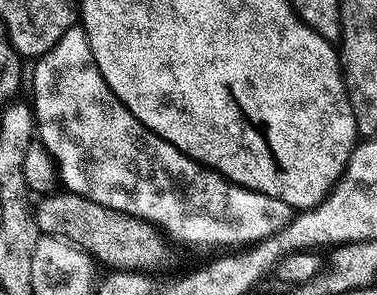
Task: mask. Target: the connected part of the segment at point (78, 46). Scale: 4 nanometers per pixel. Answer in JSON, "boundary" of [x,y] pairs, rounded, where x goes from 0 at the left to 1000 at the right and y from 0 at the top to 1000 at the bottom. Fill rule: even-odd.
{"boundary":[[[204,88],[175,102],[175,115],[164,115],[164,129],[154,129],[149,153],[119,190],[103,193],[93,217],[95,234],[85,244],[85,339],[80,336],[80,363],[90,383],[90,434],[101,451],[103,485],[114,488],[119,508],[143,536],[156,620],[178,647],[207,658],[218,671],[239,671],[239,685],[260,685],[284,705],[324,712],[350,732],[371,732],[377,742],[411,759],[448,803],[462,814],[464,807],[483,814],[493,827],[666,834],[687,814],[703,814],[706,803],[721,800],[748,763],[775,742],[780,712],[759,685],[748,685],[737,671],[716,671],[706,658],[684,658],[660,637],[634,637],[629,624],[613,624],[602,603],[578,593],[565,569],[544,569],[538,556],[528,556],[523,542],[509,542],[493,522],[483,522],[483,508],[472,508],[451,481],[419,468],[419,454],[408,454],[395,434],[377,427],[377,414],[366,414],[366,400],[355,400],[355,386],[345,386],[340,363],[300,319],[292,292],[281,292],[281,264],[271,264],[271,251],[249,210],[249,183],[239,183],[239,142],[228,129],[220,92]]]}

